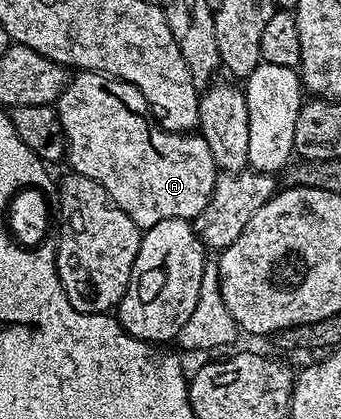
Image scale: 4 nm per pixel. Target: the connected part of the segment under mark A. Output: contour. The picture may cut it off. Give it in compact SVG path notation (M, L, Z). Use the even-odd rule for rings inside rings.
M78 70L77 75L66 82L63 93L57 98L55 110L62 133L65 136L64 158L78 175L87 177L99 185L135 221L135 225L148 229L168 219L190 221L211 201L219 170L208 149L207 141L200 133L163 131L151 118L149 102L135 89L135 85L101 75L98 71Z

